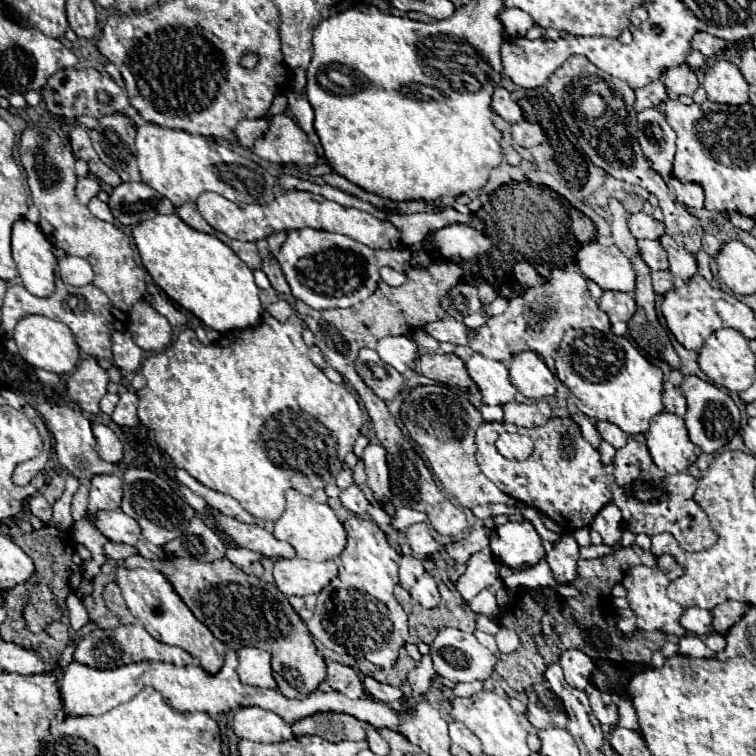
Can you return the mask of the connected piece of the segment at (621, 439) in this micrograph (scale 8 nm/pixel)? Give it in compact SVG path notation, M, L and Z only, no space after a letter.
M598 421L598 423L596 423L596 429L600 431L602 439L608 441L608 443L610 443L612 447L616 447L616 449L624 447L626 441L628 441L628 435L626 435L618 425L614 425L614 423L610 423L610 421Z

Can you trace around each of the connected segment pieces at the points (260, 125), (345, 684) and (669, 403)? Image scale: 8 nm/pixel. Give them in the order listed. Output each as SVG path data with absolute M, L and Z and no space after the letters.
M262 117L262 119L242 119L236 127L238 133L238 141L244 147L252 147L254 139L262 139L262 135L266 135L268 127L270 127L270 119Z
M326 661L328 665L328 675L326 675L326 681L340 693L344 693L346 697L350 699L360 699L364 695L364 685L358 677L358 673L348 667L348 665L342 665L342 663L336 663L336 661Z
M670 381L664 383L664 395L662 395L662 401L664 401L666 411L684 417L684 413L686 413L686 399L684 399L684 395L682 395L682 389L674 387Z

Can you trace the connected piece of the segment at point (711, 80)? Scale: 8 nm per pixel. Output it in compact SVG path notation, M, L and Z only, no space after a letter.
M716 59L706 69L704 89L708 93L708 101L726 105L748 103L748 83L740 69L726 59Z

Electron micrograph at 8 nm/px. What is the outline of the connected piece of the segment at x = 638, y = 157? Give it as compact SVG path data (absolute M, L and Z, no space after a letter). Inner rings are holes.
M570 57L548 79L546 87L556 101L566 127L576 135L582 151L592 159L592 163L602 167L612 177L632 185L640 185L648 193L656 195L664 211L666 233L674 241L680 241L688 253L696 253L700 249L702 225L684 209L684 205L676 201L676 197L668 191L664 179L650 167L650 163L646 163L646 155L642 155L642 147L638 143L634 91L624 81L594 67L586 57ZM606 111L608 117L602 117Z

